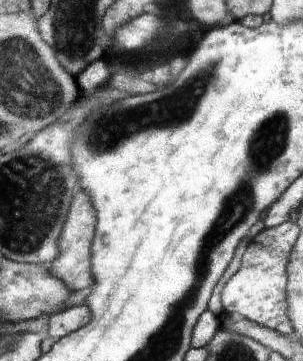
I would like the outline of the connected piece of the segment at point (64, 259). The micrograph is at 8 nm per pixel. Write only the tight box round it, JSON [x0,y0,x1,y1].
[50,189,98,290]

